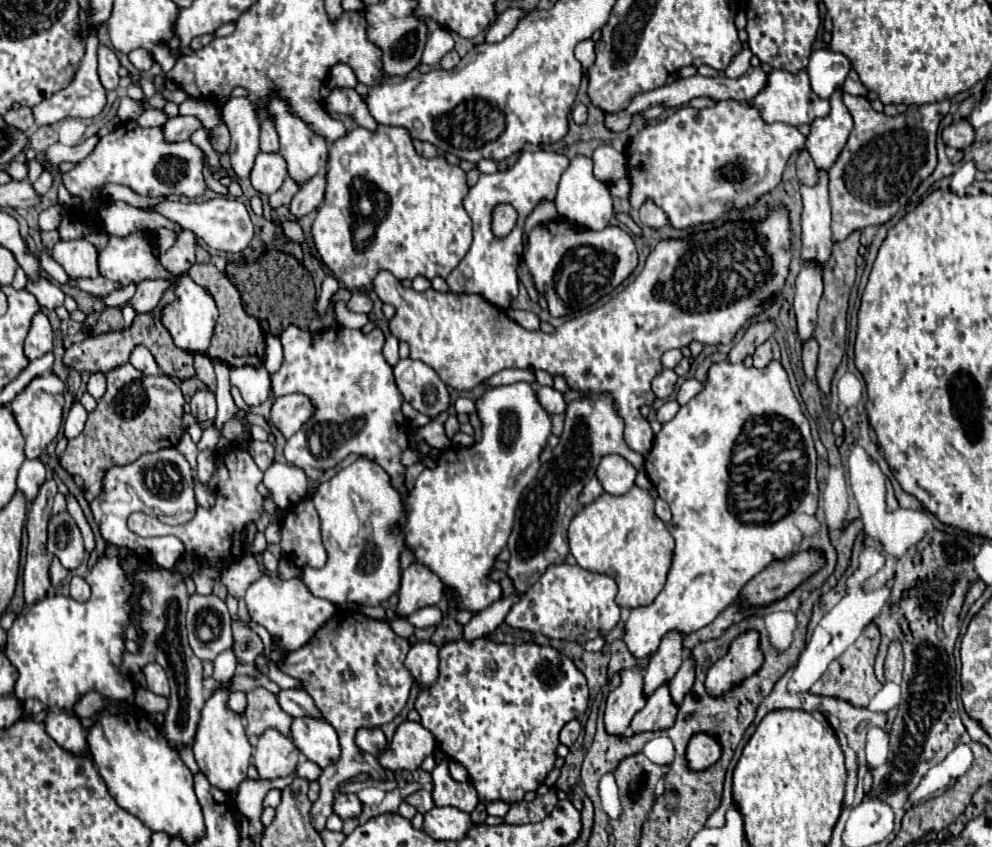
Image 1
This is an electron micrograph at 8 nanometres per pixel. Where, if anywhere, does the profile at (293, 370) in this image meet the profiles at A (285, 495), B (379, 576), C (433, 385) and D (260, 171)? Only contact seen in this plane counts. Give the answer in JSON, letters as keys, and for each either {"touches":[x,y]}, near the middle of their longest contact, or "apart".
{"A":{"touches":[300,469]},"B":{"touches":[386,473]},"C":{"touches":[395,384]},"D":"apart"}

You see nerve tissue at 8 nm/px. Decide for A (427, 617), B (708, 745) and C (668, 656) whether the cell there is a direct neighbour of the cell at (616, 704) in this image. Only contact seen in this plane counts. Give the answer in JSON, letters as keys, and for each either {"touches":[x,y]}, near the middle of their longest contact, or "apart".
{"A":"apart","B":"apart","C":{"touches":[643,685]}}

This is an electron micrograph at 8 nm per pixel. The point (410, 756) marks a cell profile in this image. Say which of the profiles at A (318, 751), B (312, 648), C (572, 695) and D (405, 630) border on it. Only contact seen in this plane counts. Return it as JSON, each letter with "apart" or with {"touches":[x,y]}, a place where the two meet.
{"A":"apart","B":{"touches":[379,763]},"C":{"touches":[429,731]},"D":"apart"}

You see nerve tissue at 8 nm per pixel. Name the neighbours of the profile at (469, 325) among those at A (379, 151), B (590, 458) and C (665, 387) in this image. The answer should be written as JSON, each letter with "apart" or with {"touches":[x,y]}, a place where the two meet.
{"A":{"touches":[388,271]},"B":{"touches":[620,415]},"C":{"touches":[652,380]}}

